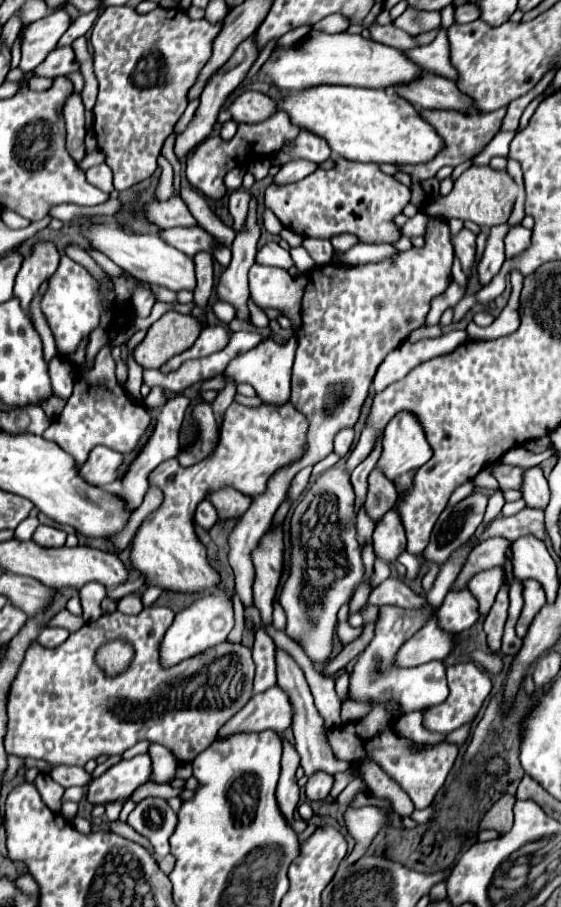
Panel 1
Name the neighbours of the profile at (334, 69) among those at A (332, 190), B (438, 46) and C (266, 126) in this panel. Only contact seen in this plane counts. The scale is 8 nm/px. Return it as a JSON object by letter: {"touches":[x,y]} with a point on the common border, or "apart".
{"A":"apart","B":{"touches":[412,61]},"C":"apart"}

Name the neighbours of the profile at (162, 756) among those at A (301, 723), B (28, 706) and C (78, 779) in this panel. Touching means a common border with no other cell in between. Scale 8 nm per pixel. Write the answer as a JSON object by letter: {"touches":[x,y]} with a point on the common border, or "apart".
{"A":"apart","B":{"touches":[167,747]},"C":"apart"}

